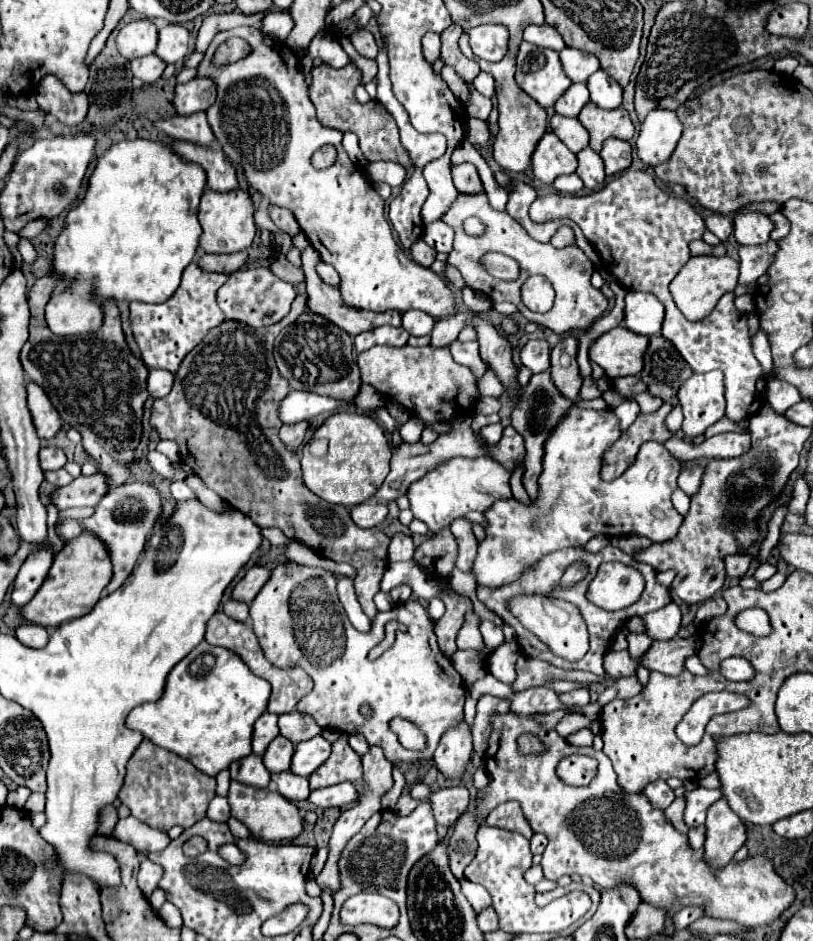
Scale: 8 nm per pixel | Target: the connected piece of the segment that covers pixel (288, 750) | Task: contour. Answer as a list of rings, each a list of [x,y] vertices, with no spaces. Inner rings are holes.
[[[276,736],[276,740],[270,742],[270,746],[266,748],[264,766],[268,768],[268,772],[290,770],[292,754],[294,754],[294,744],[290,740],[286,740],[284,736]]]

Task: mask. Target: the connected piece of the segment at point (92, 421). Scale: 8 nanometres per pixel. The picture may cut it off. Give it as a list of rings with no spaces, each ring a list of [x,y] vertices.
[[[54,274],[38,278],[36,284],[30,288],[28,298],[30,298],[30,338],[22,348],[20,354],[20,362],[24,366],[24,372],[30,380],[34,380],[38,386],[44,388],[44,392],[48,394],[48,398],[52,400],[54,408],[60,412],[62,420],[76,428],[82,434],[82,442],[84,442],[84,450],[100,462],[100,472],[108,478],[108,484],[120,486],[126,478],[128,478],[128,470],[126,466],[132,462],[134,458],[134,450],[138,446],[138,438],[142,432],[142,406],[146,402],[146,364],[142,360],[136,360],[126,342],[124,342],[124,334],[120,328],[120,312],[118,306],[114,302],[106,302],[104,306],[104,326],[98,332],[92,334],[82,334],[76,338],[64,338],[64,336],[56,336],[50,332],[50,328],[46,326],[44,320],[44,306],[46,300],[50,298],[52,288],[56,286],[58,278]]]

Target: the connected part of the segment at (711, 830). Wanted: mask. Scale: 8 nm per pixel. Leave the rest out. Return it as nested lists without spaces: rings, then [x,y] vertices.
[[[724,798],[708,808],[704,858],[716,872],[724,868],[746,842],[744,822],[730,810]]]

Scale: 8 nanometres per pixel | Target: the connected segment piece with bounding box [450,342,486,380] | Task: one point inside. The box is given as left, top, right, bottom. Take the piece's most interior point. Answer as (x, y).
(467, 353)

